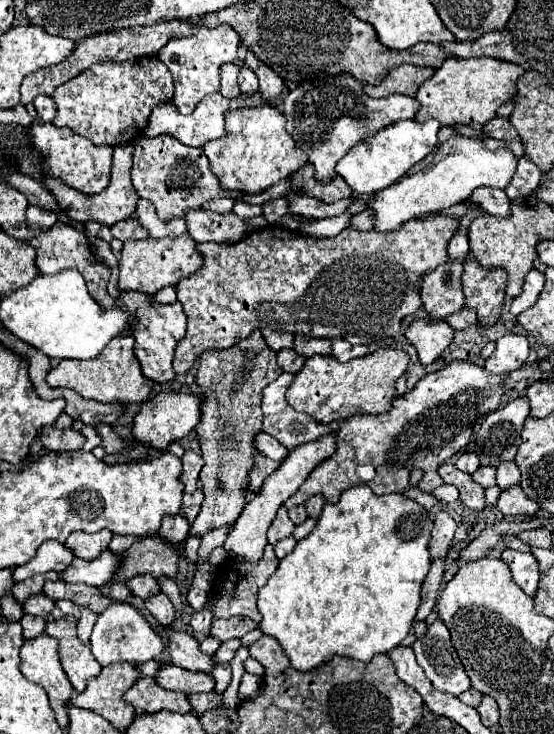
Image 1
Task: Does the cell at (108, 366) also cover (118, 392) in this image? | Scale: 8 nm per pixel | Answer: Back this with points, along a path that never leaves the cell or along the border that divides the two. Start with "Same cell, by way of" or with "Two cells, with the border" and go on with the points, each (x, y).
Same cell, by way of (109, 380)

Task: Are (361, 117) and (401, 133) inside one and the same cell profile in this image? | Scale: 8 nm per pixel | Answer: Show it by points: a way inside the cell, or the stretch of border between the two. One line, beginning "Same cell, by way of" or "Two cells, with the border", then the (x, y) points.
Two cells, with the border (338, 175), (337, 164), (357, 144), (365, 143), (365, 140), (376, 135), (383, 128), (405, 120), (414, 119)

